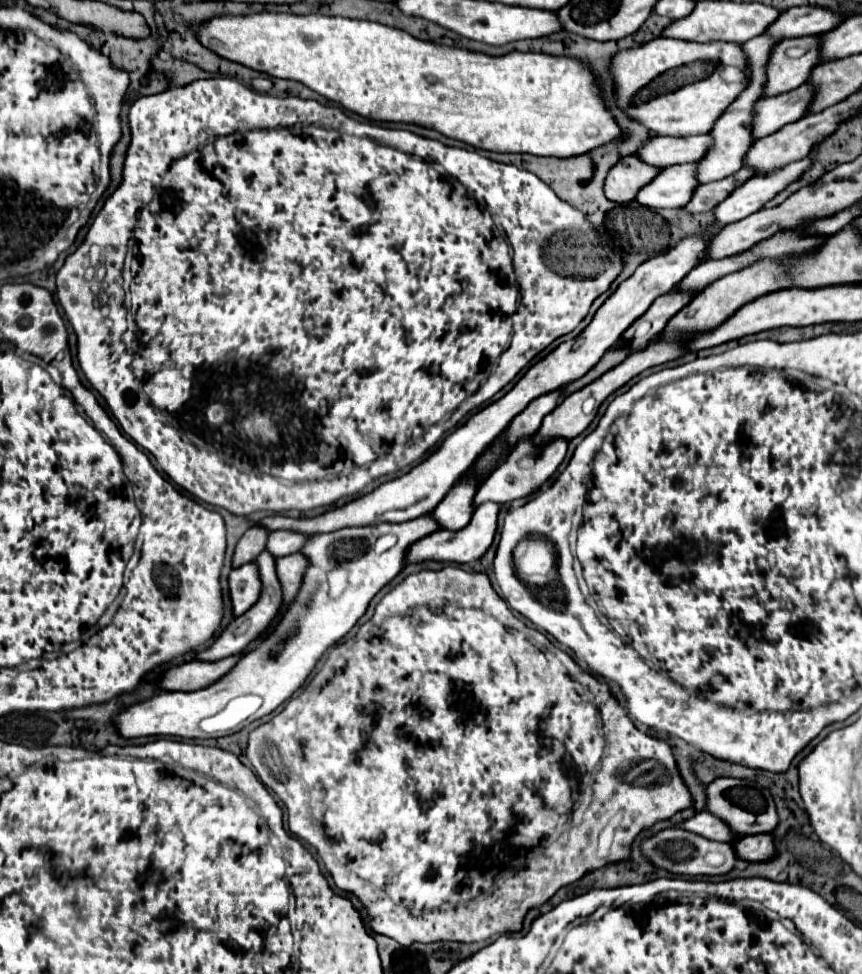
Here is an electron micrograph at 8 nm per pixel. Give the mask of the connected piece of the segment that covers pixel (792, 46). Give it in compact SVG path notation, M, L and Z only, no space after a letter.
M820 35L800 39L784 39L778 43L768 61L766 97L798 89L810 79L810 73L820 65Z

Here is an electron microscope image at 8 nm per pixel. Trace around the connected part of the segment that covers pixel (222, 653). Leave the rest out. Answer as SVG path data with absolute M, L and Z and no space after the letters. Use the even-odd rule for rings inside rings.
M262 551L260 557L256 557L258 575L260 575L260 581L262 581L262 591L260 591L258 601L256 601L244 615L236 617L236 619L218 635L218 639L216 639L210 647L198 651L198 653L196 653L196 659L200 659L200 661L218 661L218 659L224 659L224 657L230 657L230 655L240 653L240 651L242 651L252 639L256 639L256 637L268 627L268 623L276 617L276 613L278 613L280 605L282 605L282 589L280 589L278 577L276 577L274 561L276 561L276 557L272 557L272 555L266 553L266 551Z

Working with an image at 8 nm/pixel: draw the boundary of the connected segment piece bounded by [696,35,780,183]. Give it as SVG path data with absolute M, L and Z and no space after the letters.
M760 35L760 37L754 37L754 39L744 43L744 51L750 59L750 69L752 69L750 83L740 93L740 97L726 109L726 113L716 121L714 129L710 131L710 135L714 137L714 145L712 145L712 151L702 161L698 161L700 173L696 177L700 183L720 181L720 179L724 179L724 177L728 177L728 175L732 175L744 167L744 157L746 157L748 149L752 147L752 143L756 141L752 137L752 115L754 115L756 101L764 97L764 61L768 61L768 49L772 49L772 45L776 45L776 41L780 41L780 39Z

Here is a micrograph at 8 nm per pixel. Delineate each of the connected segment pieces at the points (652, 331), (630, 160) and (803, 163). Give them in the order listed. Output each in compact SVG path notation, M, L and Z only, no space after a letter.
M666 293L666 295L660 295L652 307L634 321L634 325L630 329L626 329L626 333L622 335L624 339L632 341L632 347L634 349L642 349L646 347L646 343L664 331L666 323L682 309L686 307L692 299L694 299L696 293L692 293L692 297L688 297L688 293Z
M624 157L618 165L614 165L606 177L604 193L610 201L630 203L636 199L636 193L652 181L660 173L660 167L648 165L638 157Z
M812 157L792 161L772 173L756 175L740 185L726 201L714 209L716 223L728 225L760 211L778 191L784 191L792 181L798 181L812 167Z

